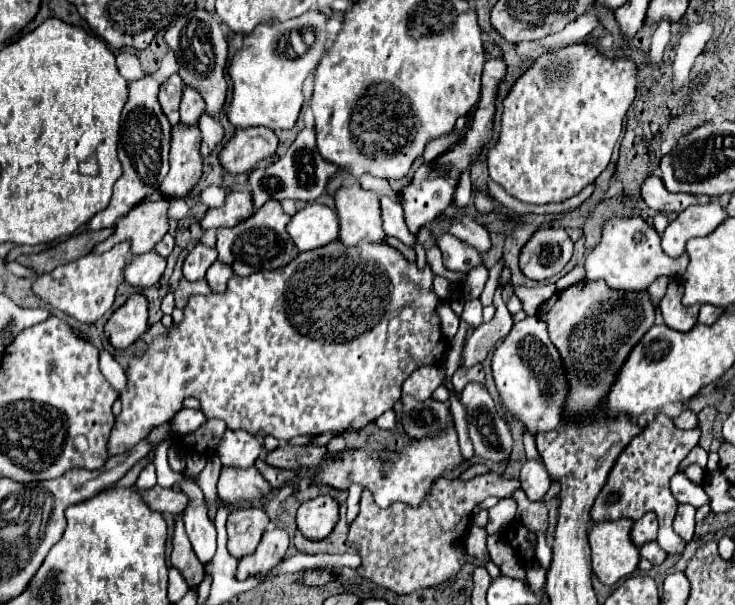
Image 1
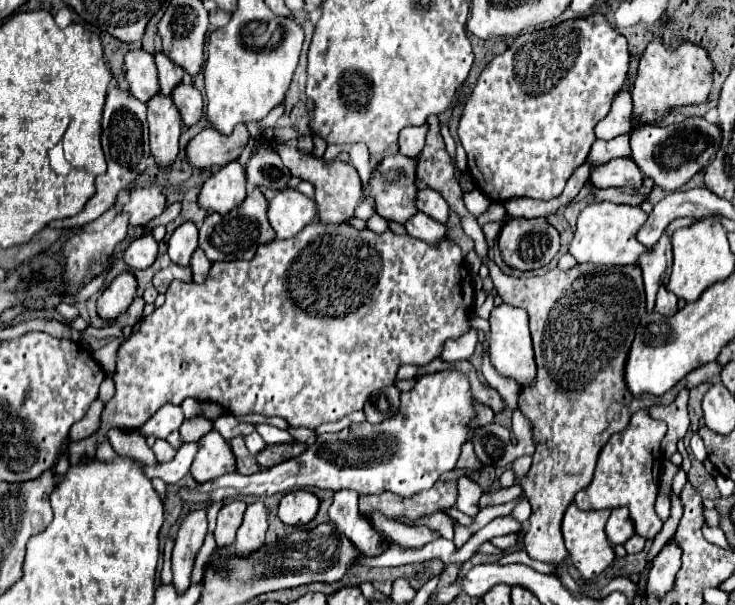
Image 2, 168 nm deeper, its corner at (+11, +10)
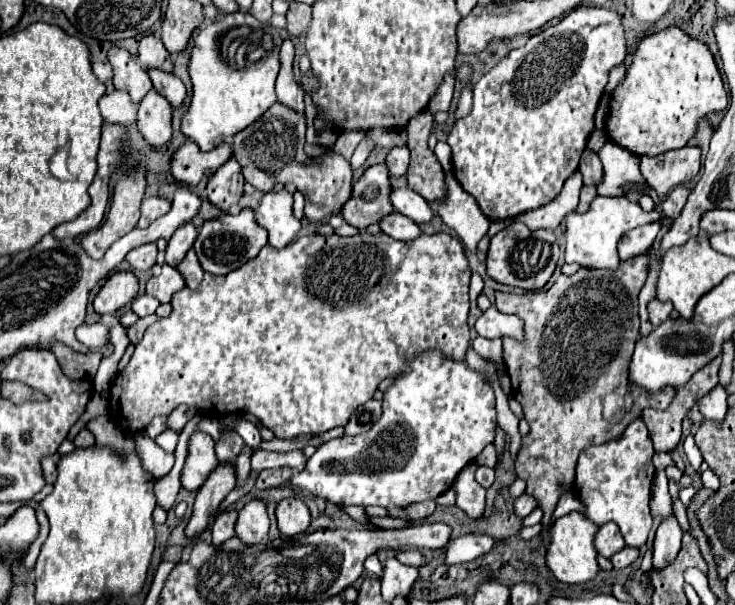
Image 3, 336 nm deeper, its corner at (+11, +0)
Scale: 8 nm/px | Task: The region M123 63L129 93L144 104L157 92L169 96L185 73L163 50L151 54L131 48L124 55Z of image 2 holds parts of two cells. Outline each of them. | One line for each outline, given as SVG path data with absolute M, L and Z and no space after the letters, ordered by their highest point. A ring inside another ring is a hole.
M131 48L124 55L123 63L123 75L128 81L129 93L145 104L160 91L153 54Z
M163 50L154 52L153 60L157 68L159 93L169 96L172 88L176 87L176 84L182 81L185 69L176 65L176 62L172 62L171 58L167 54L164 54Z

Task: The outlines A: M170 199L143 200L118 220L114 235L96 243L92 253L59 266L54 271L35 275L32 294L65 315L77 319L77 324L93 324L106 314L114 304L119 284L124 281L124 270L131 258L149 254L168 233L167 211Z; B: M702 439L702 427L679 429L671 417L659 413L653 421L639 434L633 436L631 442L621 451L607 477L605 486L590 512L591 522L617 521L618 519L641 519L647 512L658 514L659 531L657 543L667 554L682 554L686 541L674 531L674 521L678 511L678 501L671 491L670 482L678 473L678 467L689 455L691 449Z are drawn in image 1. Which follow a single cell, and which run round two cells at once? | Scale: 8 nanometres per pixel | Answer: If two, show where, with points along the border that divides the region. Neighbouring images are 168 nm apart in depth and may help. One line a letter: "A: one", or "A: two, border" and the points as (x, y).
A: two, border (92, 253), (102, 253), (118, 242), (126, 241), (129, 244), (129, 255), (131, 257)
B: one

